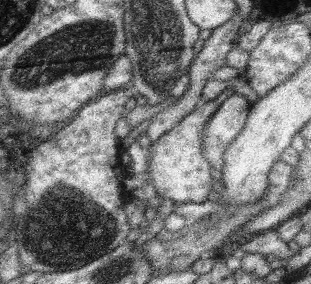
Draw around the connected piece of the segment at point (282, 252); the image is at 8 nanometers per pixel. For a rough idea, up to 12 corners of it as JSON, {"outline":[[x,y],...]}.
{"outline":[[275,229],[239,243],[245,253],[274,256],[282,262],[295,254]]}

